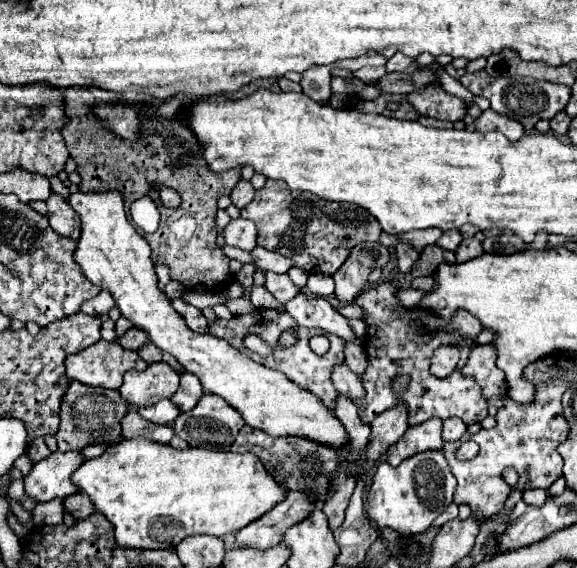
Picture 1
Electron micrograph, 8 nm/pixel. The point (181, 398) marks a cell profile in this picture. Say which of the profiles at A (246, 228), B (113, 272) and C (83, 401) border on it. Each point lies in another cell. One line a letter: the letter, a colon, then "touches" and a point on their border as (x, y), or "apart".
A: apart
B: touches (198, 378)
C: apart

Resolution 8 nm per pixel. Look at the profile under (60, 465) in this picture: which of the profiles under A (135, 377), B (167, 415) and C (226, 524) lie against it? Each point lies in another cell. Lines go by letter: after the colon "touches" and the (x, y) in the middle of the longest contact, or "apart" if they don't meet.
A: apart
B: apart
C: touches (73, 472)

